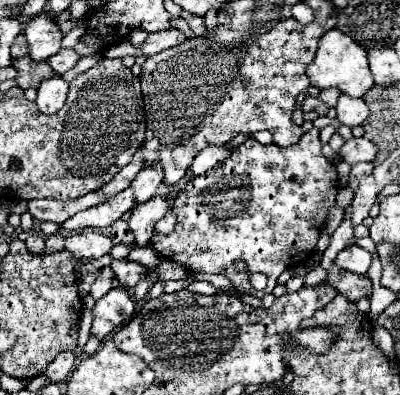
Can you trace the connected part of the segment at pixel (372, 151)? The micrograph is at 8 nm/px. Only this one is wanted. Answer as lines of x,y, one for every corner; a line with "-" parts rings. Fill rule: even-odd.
359,136
359,138
347,140
339,150
339,156
351,166
359,162
373,162
377,156
377,148
371,140
367,140
365,136

